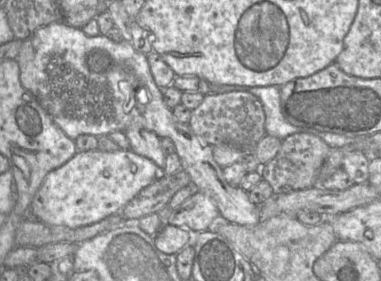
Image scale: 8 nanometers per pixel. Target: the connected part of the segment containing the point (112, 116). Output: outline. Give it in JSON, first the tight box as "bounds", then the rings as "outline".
{"bounds":[18,22,261,227],"outline":[[[53,22],[36,29],[22,41],[18,56],[19,79],[54,123],[73,141],[82,134],[105,136],[114,131],[125,131],[129,126],[141,126],[159,138],[173,141],[181,166],[188,173],[196,191],[206,194],[217,206],[220,215],[229,223],[252,227],[261,221],[259,206],[251,202],[248,192],[240,186],[231,186],[224,178],[221,168],[213,157],[213,146],[200,139],[189,124],[181,123],[163,100],[162,89],[153,78],[147,55],[137,52],[132,43],[114,42],[105,35],[87,36],[82,29],[63,22]]]}

